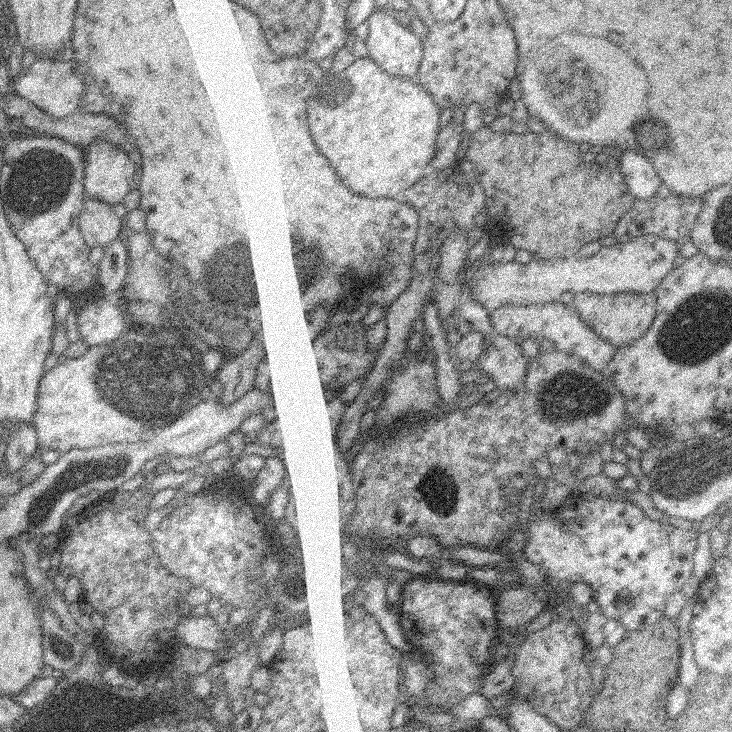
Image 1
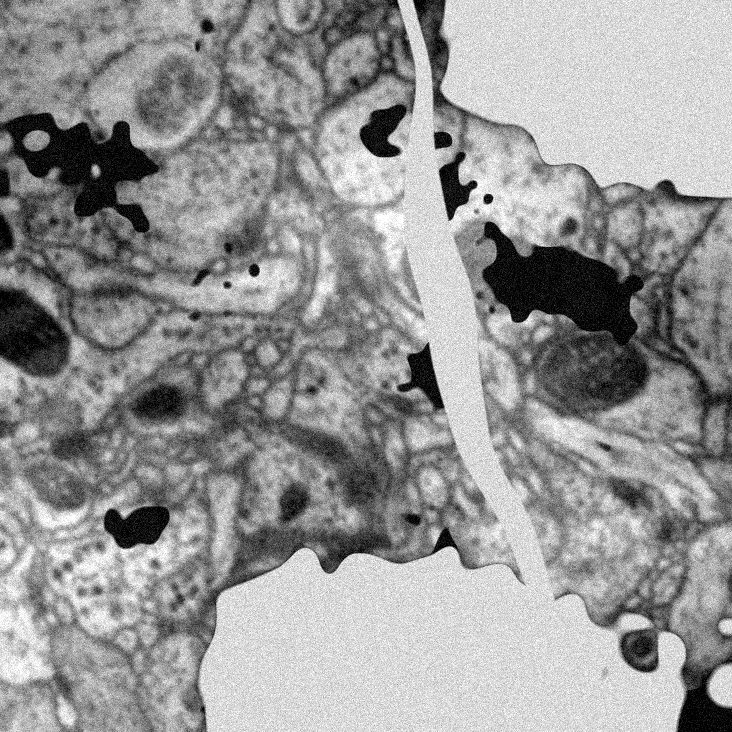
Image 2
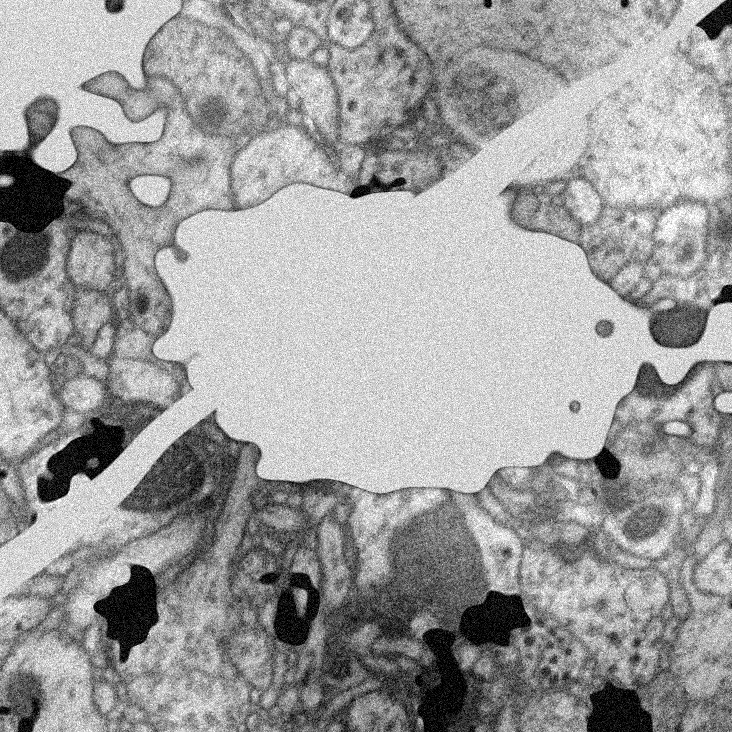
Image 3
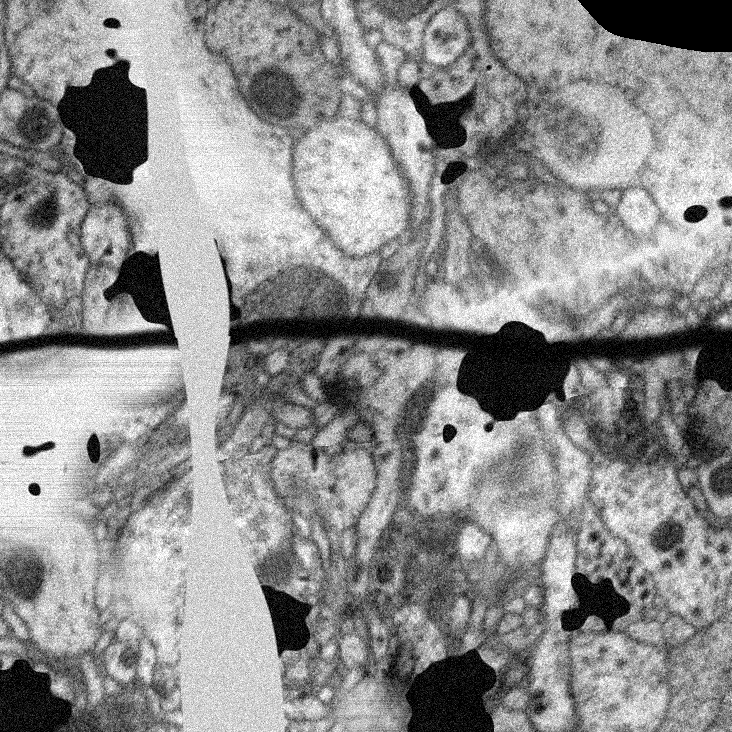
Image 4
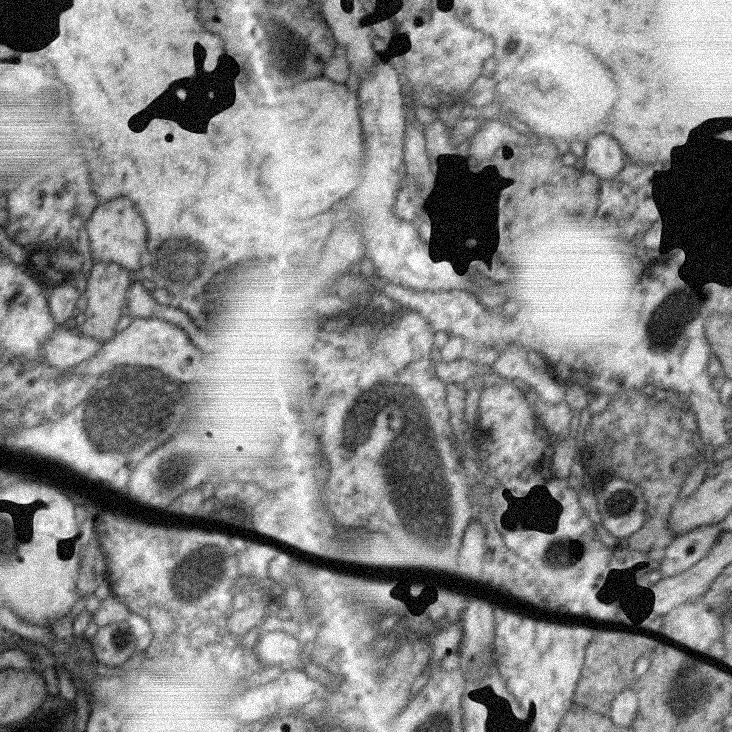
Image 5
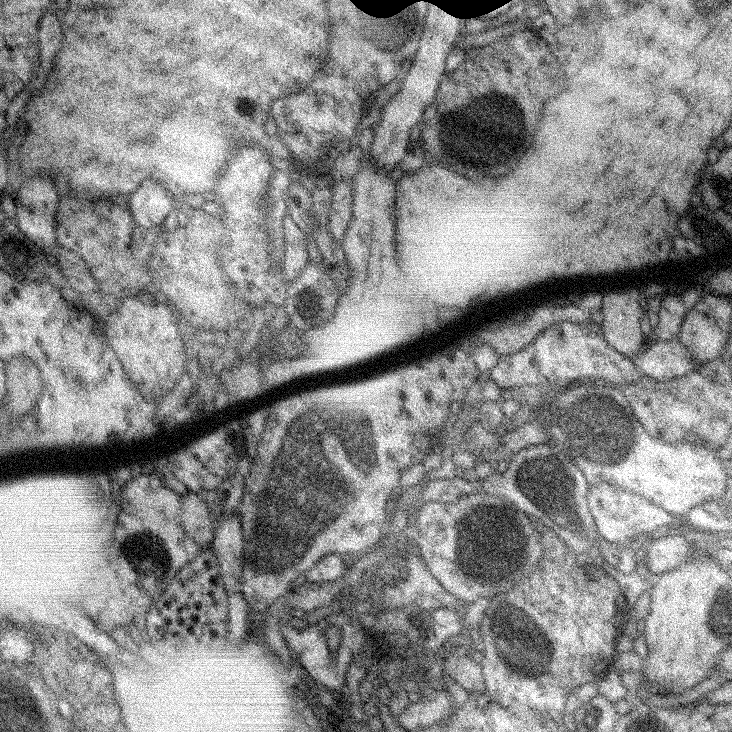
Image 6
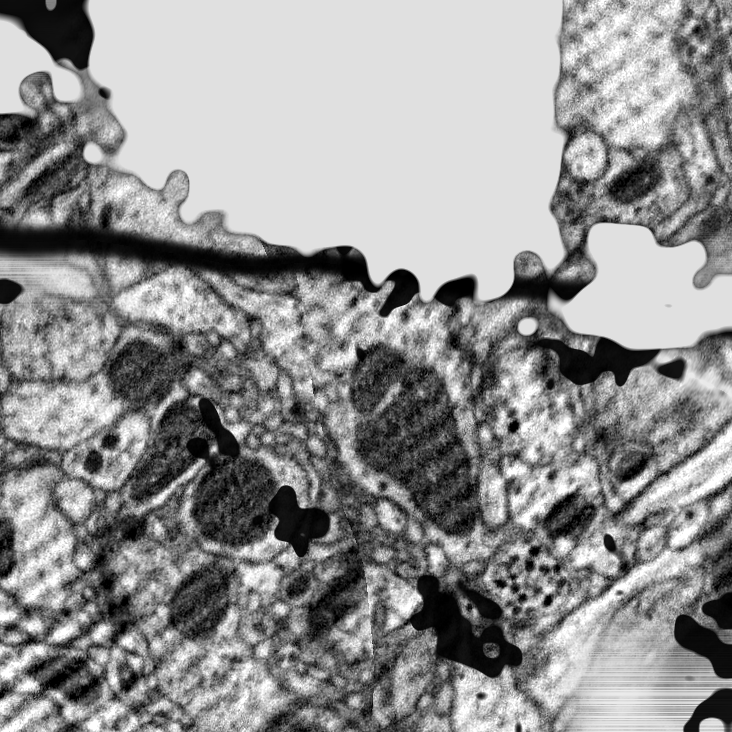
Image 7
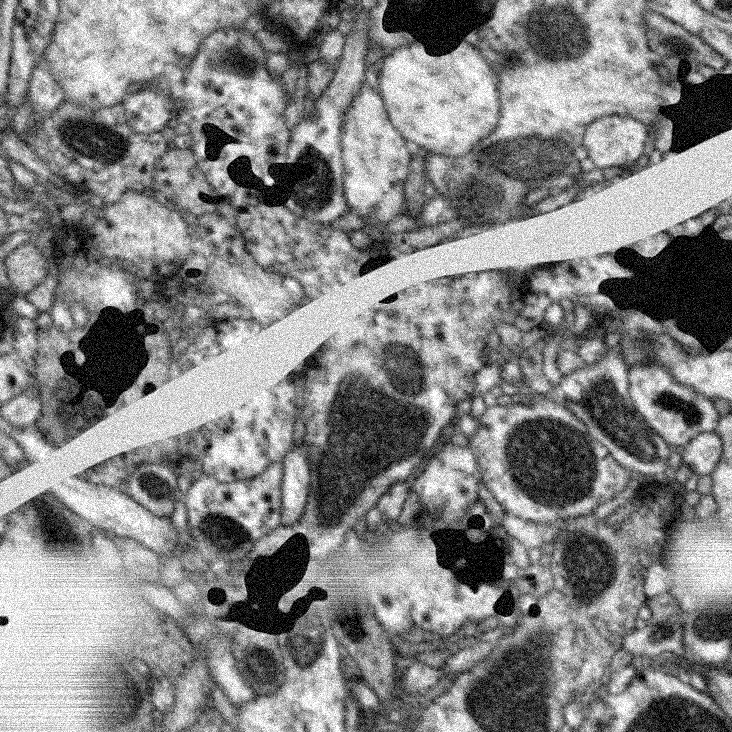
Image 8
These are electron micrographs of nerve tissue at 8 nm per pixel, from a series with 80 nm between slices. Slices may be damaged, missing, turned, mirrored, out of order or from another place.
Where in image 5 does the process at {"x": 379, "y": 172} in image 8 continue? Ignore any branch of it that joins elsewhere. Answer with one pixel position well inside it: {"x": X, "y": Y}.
{"x": 393, "y": 246}

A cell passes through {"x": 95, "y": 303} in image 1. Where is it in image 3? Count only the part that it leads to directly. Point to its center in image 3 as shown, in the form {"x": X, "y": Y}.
{"x": 83, "y": 395}

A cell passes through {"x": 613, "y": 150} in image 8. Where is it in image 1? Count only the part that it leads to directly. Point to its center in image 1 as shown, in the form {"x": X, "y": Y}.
{"x": 110, "y": 173}

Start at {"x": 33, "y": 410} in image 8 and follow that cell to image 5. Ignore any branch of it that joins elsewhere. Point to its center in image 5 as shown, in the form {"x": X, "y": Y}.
{"x": 659, "y": 339}

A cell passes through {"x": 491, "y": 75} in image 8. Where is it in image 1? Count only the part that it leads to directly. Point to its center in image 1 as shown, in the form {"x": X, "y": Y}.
{"x": 379, "y": 131}

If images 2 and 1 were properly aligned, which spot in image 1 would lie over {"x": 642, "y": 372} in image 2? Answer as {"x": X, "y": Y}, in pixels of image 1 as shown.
{"x": 87, "y": 380}

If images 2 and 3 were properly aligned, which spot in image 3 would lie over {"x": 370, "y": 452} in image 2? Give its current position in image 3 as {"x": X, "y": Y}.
{"x": 357, "y": 527}

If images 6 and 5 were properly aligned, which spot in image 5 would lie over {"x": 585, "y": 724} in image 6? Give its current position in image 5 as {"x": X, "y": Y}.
{"x": 128, "y": 650}

